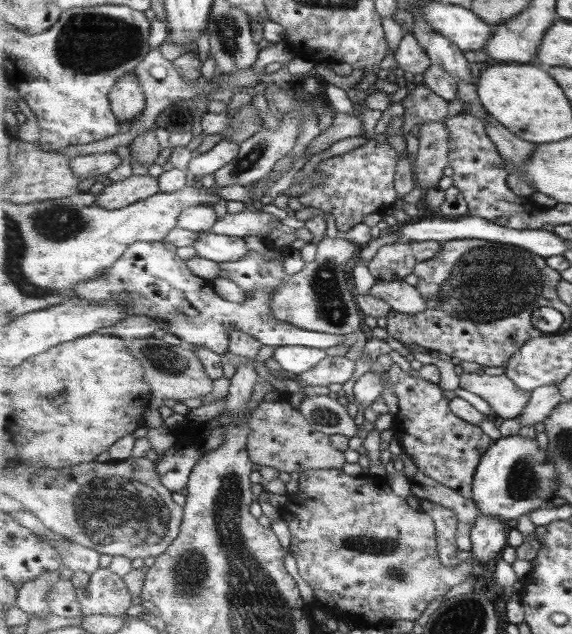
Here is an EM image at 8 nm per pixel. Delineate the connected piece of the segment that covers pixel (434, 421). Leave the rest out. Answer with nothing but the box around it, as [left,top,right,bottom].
[386,362,493,500]

